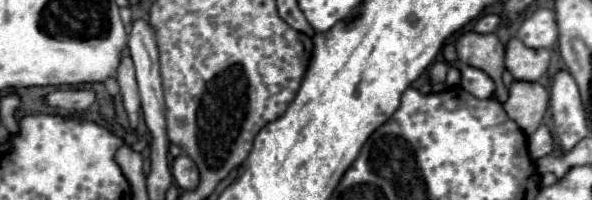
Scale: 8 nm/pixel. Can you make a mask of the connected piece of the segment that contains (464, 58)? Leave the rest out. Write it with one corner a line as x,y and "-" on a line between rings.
465,32
457,40
457,56
459,56
459,62
467,66
479,66
479,70
489,74
495,82
499,102
507,100
507,88
501,86
501,74
505,70
503,66
505,46
495,34

